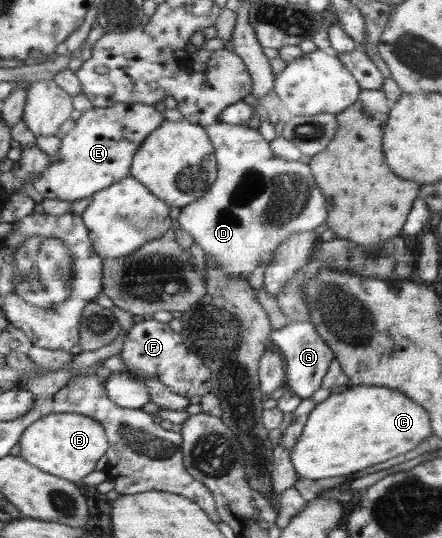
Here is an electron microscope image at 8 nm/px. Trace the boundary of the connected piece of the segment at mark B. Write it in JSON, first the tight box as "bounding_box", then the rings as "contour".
{"bounding_box":[20,413,111,482],"contour":[[[56,413],[44,416],[33,423],[20,440],[21,456],[26,461],[72,482],[82,481],[92,471],[96,471],[98,461],[107,455],[111,448],[106,426],[100,420],[83,413]]]}

